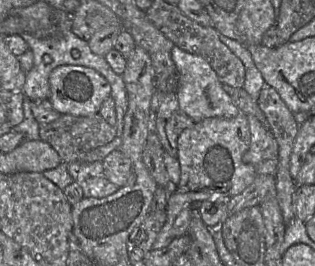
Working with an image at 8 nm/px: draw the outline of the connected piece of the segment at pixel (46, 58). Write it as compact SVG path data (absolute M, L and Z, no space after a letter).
M71 29L60 31L58 34L49 38L37 38L29 33L21 33L20 35L30 47L29 50L19 56L19 62L23 72L26 75L26 81L22 92L24 96L28 97L31 101L42 101L45 99L50 100L49 76L55 68L62 65L79 65L93 68L109 82L111 86L110 95L115 102L115 109L117 114L115 125L117 132L116 137L108 144L91 150L87 154L83 155L83 158L79 158L77 160L87 163L95 161L102 162L109 153L119 149L122 143L121 137L124 126L124 117L128 107L126 86L122 75L116 74L106 61L105 57L94 54L89 47L89 43L75 35Z

